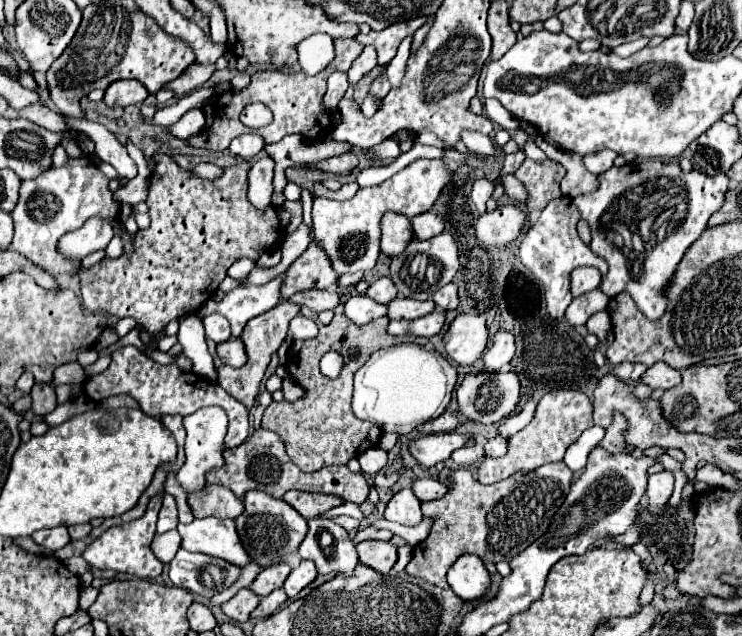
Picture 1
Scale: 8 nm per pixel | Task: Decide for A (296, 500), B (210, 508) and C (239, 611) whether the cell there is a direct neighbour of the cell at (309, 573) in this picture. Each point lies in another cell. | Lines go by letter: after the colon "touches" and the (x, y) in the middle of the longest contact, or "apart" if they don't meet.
A: apart
B: apart
C: apart

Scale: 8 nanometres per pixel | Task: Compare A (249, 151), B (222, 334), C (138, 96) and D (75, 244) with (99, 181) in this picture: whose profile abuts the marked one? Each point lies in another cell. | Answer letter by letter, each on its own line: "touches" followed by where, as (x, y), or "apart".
A: apart
B: apart
C: apart
D: touches (79, 228)

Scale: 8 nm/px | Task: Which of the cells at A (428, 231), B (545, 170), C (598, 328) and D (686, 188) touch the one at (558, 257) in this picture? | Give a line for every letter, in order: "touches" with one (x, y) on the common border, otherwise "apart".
A: apart
B: touches (551, 200)
C: apart
D: touches (602, 259)

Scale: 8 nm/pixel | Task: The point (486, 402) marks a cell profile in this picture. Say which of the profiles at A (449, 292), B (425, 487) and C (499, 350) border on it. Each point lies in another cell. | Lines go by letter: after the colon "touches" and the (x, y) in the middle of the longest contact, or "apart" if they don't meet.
A: apart
B: apart
C: touches (491, 371)

